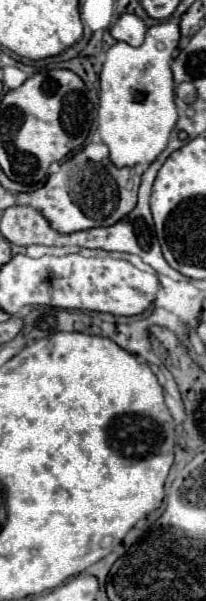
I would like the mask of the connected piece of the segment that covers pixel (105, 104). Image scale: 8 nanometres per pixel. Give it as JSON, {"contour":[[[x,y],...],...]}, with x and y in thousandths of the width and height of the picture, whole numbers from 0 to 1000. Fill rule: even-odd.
{"contour":[[[820,32],[801,38],[762,38],[714,48],[704,72],[684,78],[636,78],[617,72],[558,72],[519,85],[519,98],[500,105],[490,125],[481,125],[481,225],[490,235],[529,245],[539,251],[539,268],[558,278],[646,278],[646,275],[694,275],[723,278],[772,255],[811,245],[820,225],[859,205],[859,175],[850,175],[850,138],[840,138],[840,121],[830,121],[830,88],[869,75],[879,62],[879,32]],[[762,72],[791,72],[801,82],[772,85]]]}

